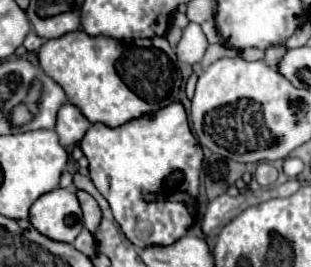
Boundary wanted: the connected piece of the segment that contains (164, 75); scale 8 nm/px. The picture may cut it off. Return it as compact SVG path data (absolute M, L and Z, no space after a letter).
M85 31L67 33L59 39L47 41L39 49L39 63L43 71L57 81L67 99L83 111L83 115L91 123L103 123L107 127L121 127L127 121L151 115L173 101L177 101L179 95L179 77L177 77L177 55L167 43L165 37L153 37L153 39L137 39L137 41L117 41L109 37L91 37Z

